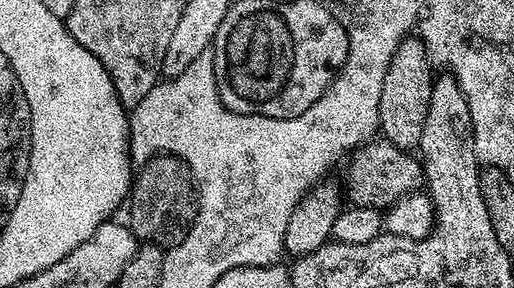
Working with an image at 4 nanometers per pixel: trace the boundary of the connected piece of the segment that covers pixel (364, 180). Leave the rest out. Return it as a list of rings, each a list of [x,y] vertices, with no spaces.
[[[375,138],[351,151],[344,172],[344,189],[347,201],[353,206],[385,209],[405,195],[411,187],[412,175],[419,173],[420,162],[413,153],[388,143],[384,138]]]

